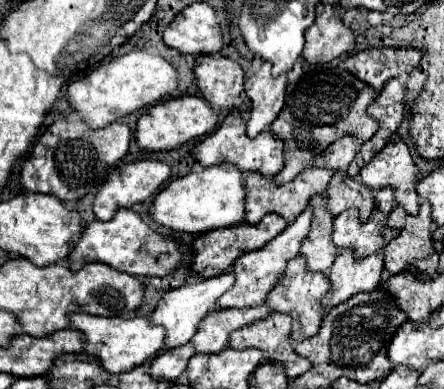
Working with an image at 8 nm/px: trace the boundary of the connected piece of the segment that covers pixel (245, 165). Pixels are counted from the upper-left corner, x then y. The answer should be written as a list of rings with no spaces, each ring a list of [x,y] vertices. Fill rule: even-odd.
[[[232,110],[228,118],[220,124],[220,128],[214,134],[206,136],[202,142],[198,142],[192,152],[202,166],[232,162],[244,172],[264,172],[266,176],[276,176],[284,168],[284,142],[276,140],[276,136],[270,130],[260,132],[256,138],[248,138],[246,120],[240,110]]]

